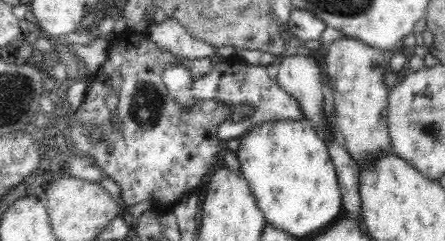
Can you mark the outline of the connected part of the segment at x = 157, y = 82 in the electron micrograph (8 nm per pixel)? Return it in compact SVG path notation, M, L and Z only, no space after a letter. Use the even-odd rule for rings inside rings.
M124 32L118 39L110 43L108 55L103 66L99 68L92 83L89 84L83 103L75 112L77 123L71 125L70 136L74 151L93 158L94 163L105 173L106 177L114 180L120 188L120 195L125 206L131 207L139 202L151 202L152 210L156 214L163 215L171 211L177 201L180 201L188 193L194 192L196 186L201 184L208 170L217 165L217 141L218 126L225 118L240 120L245 116L245 110L223 107L223 103L211 99L195 98L192 106L181 106L169 94L163 83L163 72L172 64L183 66L188 69L190 76L197 79L207 72L211 72L211 60L204 59L178 59L173 54L167 53L153 45L153 41L147 37L147 32L141 33ZM109 94L115 94L118 98L118 115L122 122L122 129L115 131L109 123L109 108L105 99ZM112 144L114 151L108 154L106 146Z

